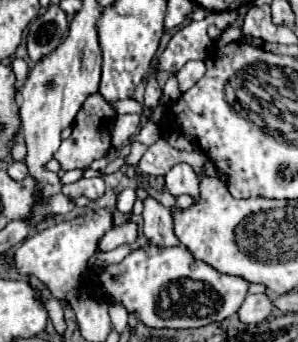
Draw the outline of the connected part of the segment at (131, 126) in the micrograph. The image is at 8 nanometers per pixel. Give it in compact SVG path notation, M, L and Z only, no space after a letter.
M131 115L117 117L113 133L111 133L113 147L121 147L121 145L129 143L129 139L137 133L137 127L139 127L139 117L131 117Z

